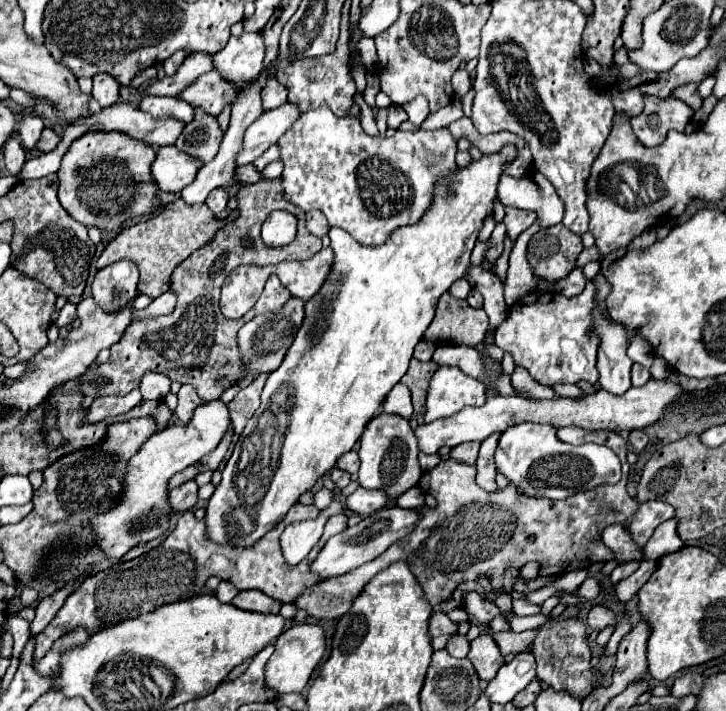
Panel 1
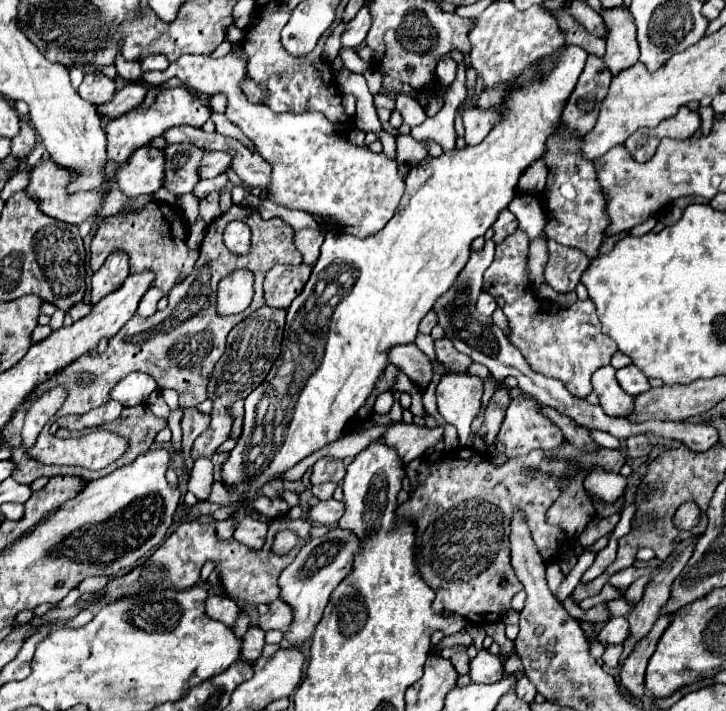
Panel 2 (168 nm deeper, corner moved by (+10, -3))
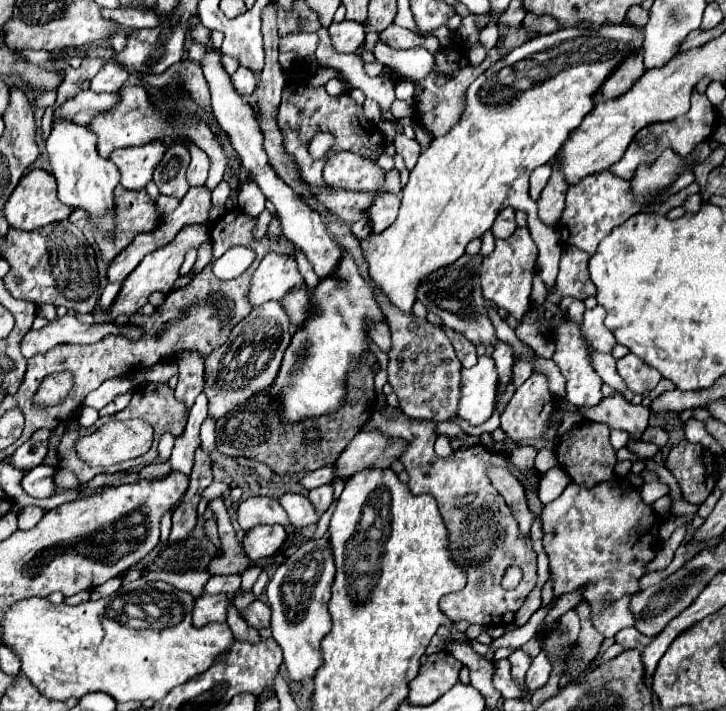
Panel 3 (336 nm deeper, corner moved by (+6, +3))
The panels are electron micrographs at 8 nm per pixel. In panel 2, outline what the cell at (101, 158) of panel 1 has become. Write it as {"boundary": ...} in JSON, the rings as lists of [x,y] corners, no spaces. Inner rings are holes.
{"boundary":[[[41,160],[31,170],[31,180],[29,180],[29,186],[27,186],[27,194],[31,198],[35,198],[35,202],[39,204],[39,208],[45,214],[49,214],[51,218],[57,218],[61,222],[81,224],[85,220],[99,220],[99,210],[101,210],[101,206],[103,206],[103,202],[107,198],[109,186],[111,186],[113,176],[117,174],[117,170],[119,170],[119,164],[107,164],[105,166],[105,182],[103,182],[101,188],[95,188],[95,190],[89,190],[89,192],[69,194],[67,192],[67,186],[69,186],[69,182],[73,182],[75,172],[73,170],[67,170],[67,168],[61,168],[59,164],[51,162],[51,160]]]}

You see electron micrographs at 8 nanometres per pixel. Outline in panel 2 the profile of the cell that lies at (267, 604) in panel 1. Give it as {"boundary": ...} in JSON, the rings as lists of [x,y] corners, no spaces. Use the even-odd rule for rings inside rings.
{"boundary":[[[209,594],[209,598],[207,598],[207,614],[211,618],[217,618],[219,622],[223,622],[227,626],[233,626],[237,622],[237,618],[241,616],[241,608],[229,596],[211,596]]]}

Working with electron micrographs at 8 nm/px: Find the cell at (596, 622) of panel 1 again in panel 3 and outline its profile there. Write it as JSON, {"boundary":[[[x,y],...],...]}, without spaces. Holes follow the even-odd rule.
{"boundary":[[[625,628],[625,630],[621,630],[617,636],[615,636],[615,640],[625,648],[625,650],[635,650],[635,648],[645,648],[651,640],[647,638],[647,636],[641,636],[641,632],[637,632],[635,628]]]}

